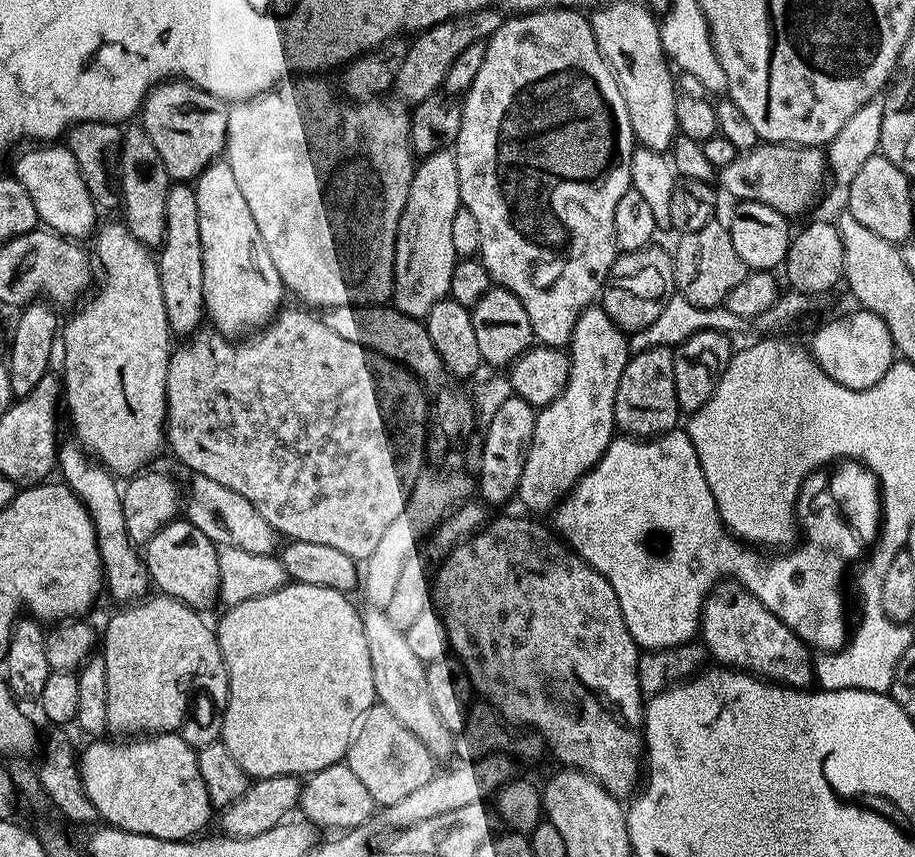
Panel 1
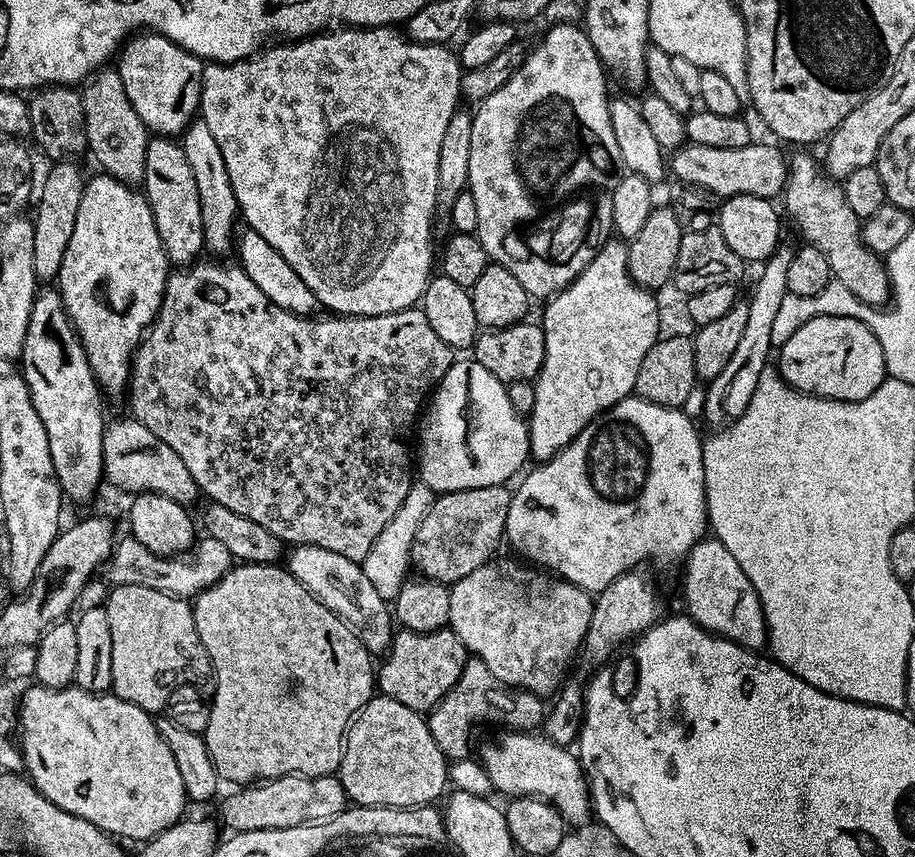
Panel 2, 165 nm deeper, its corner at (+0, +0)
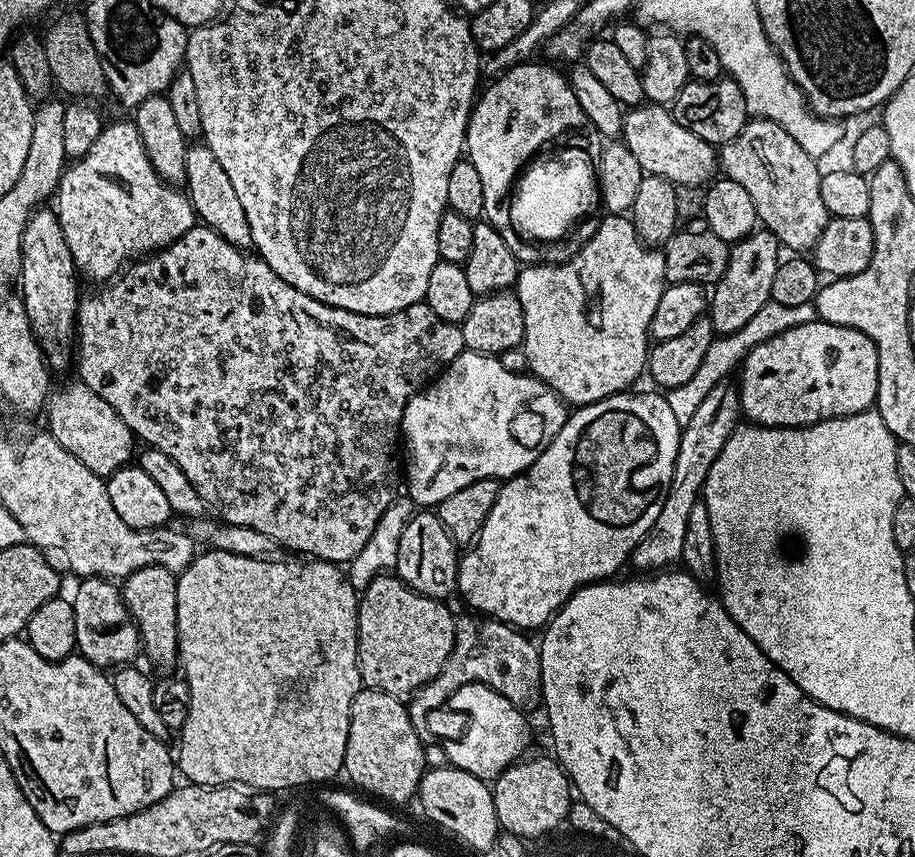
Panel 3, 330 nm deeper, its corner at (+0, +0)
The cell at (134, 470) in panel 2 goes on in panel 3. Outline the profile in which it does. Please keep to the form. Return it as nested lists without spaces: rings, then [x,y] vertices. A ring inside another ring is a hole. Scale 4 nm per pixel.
[[[83,382],[75,383],[68,384],[57,392],[55,389],[49,395],[46,405],[47,431],[66,451],[74,454],[74,458],[78,458],[78,462],[82,462],[86,470],[105,478],[110,477],[119,468],[127,468],[133,463],[137,441],[130,426],[122,422],[118,410],[114,410],[114,406],[106,402],[106,398],[98,398],[98,394],[94,394],[94,390],[90,390],[90,386]]]

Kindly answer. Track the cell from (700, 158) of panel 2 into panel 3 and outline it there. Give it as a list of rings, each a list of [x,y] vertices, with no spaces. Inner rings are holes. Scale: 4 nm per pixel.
[[[645,102],[625,111],[622,142],[630,150],[630,154],[634,154],[634,159],[638,161],[638,166],[642,166],[645,174],[661,176],[674,185],[704,186],[718,172],[717,149],[698,138],[698,134],[690,134],[690,130],[680,125],[667,107],[658,104]]]

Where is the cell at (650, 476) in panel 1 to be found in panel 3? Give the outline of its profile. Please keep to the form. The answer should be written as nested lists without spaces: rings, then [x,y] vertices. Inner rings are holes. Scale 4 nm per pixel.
[[[625,390],[614,396],[602,398],[593,404],[577,407],[569,415],[562,430],[549,442],[547,448],[541,451],[539,458],[519,476],[505,479],[501,483],[498,498],[486,518],[482,530],[476,535],[471,547],[465,551],[469,552],[460,556],[456,587],[469,609],[493,620],[501,620],[503,624],[511,624],[514,628],[521,630],[537,628],[540,630],[581,586],[607,581],[617,575],[615,572],[623,564],[629,563],[634,546],[638,546],[638,542],[646,534],[646,530],[650,530],[650,526],[654,526],[654,518],[658,518],[658,514],[662,510],[662,502],[666,502],[666,494],[670,490],[670,478],[674,474],[674,458],[678,458],[681,430],[678,418],[674,418],[674,410],[670,410],[670,402],[667,398],[655,391],[652,391],[653,393],[636,391]]]

